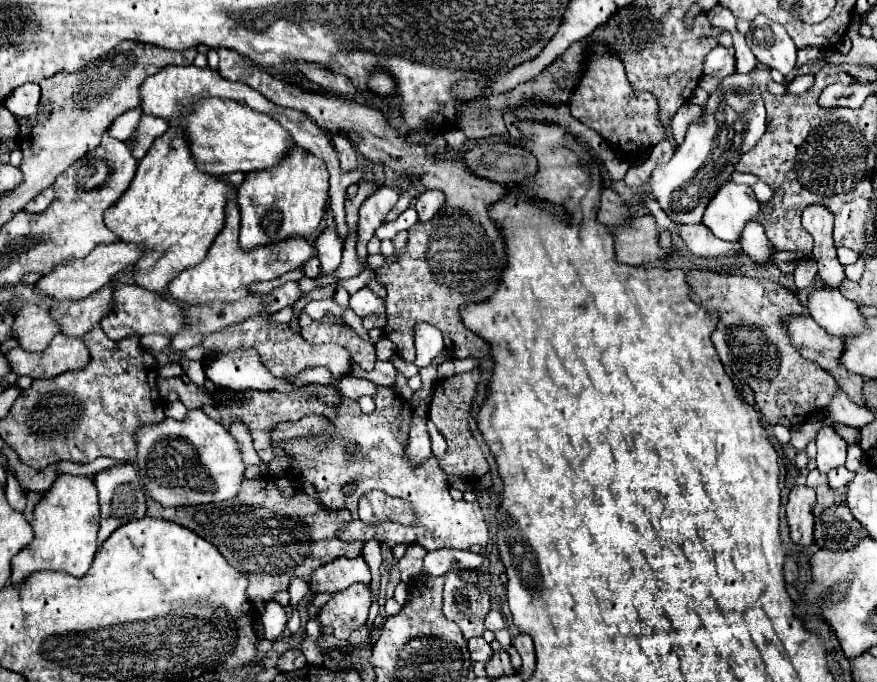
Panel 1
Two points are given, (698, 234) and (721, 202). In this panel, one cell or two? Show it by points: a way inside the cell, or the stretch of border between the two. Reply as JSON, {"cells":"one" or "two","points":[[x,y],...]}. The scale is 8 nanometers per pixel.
{"cells":"two","points":[[702,222],[706,227],[708,227],[710,231],[712,231],[712,233],[718,239],[723,239],[729,242],[738,242]]}

